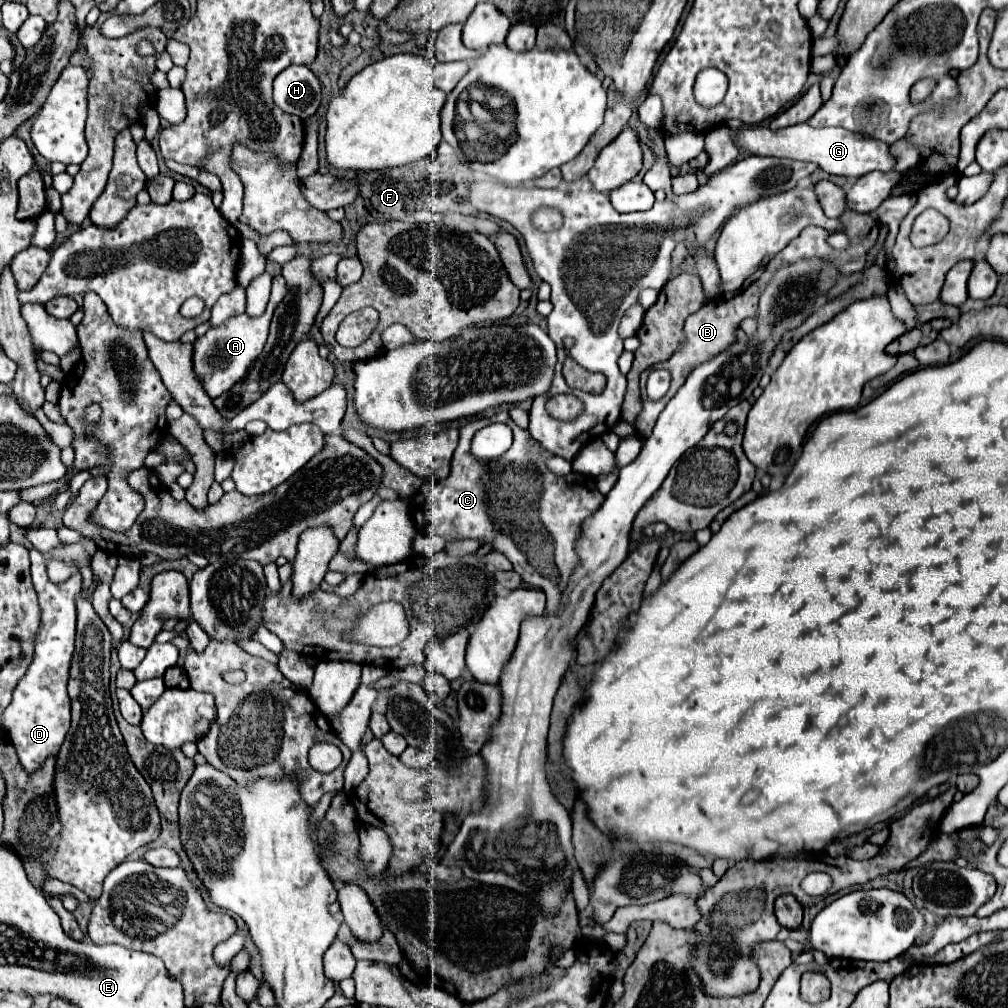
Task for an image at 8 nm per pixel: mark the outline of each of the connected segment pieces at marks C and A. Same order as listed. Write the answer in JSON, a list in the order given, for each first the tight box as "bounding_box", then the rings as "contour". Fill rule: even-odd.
[{"bounding_box":[424,411,604,613],"contour":[[[498,411],[492,417],[482,417],[482,419],[470,419],[462,429],[460,429],[460,443],[454,451],[452,457],[452,467],[450,475],[438,483],[432,485],[426,503],[424,503],[424,515],[428,519],[430,529],[446,537],[448,541],[454,539],[478,539],[480,545],[490,543],[492,551],[498,551],[508,557],[508,561],[514,565],[514,571],[522,577],[524,583],[538,587],[546,593],[548,603],[546,611],[554,613],[556,605],[560,601],[560,593],[568,583],[568,577],[572,575],[574,567],[578,565],[578,557],[574,551],[574,541],[580,537],[580,523],[590,517],[602,503],[604,495],[596,487],[596,479],[592,475],[580,475],[580,473],[568,473],[566,477],[554,475],[546,467],[546,453],[534,455],[530,453],[532,447],[532,435],[524,429],[520,429],[508,415],[508,411]],[[490,423],[506,423],[514,431],[514,443],[512,447],[496,461],[478,461],[470,453],[470,443],[472,437],[478,429],[482,429]]]},{"bounding_box":[192,275,288,399],"contour":[[[274,275],[268,307],[266,307],[266,311],[260,317],[248,317],[246,313],[236,315],[236,317],[228,319],[228,323],[210,329],[206,335],[202,335],[202,337],[198,337],[194,341],[192,365],[194,365],[196,377],[200,379],[200,383],[204,383],[204,391],[208,391],[210,399],[220,397],[224,391],[228,391],[234,383],[238,383],[246,375],[250,363],[260,355],[260,351],[262,351],[262,347],[266,343],[272,313],[278,307],[278,303],[284,299],[286,291],[288,291],[288,287],[286,287],[284,277],[282,275]]]}]

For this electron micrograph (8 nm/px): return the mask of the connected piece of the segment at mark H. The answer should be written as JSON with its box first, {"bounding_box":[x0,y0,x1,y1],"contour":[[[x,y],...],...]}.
{"bounding_box":[274,65,322,119],"contour":[[[290,65],[274,79],[274,101],[280,109],[308,119],[320,107],[322,87],[306,65]]]}

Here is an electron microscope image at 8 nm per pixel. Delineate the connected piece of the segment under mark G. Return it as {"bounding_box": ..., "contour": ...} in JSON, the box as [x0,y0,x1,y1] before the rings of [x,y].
{"bounding_box":[736,123,894,177],"contour":[[[806,123],[792,125],[780,131],[772,131],[766,127],[746,127],[738,131],[736,145],[754,153],[754,155],[768,155],[768,157],[784,157],[796,161],[816,163],[830,175],[844,175],[844,177],[862,177],[870,171],[892,171],[894,157],[888,151],[888,145],[876,139],[868,139],[864,135],[856,135],[842,127],[810,127]]]}

